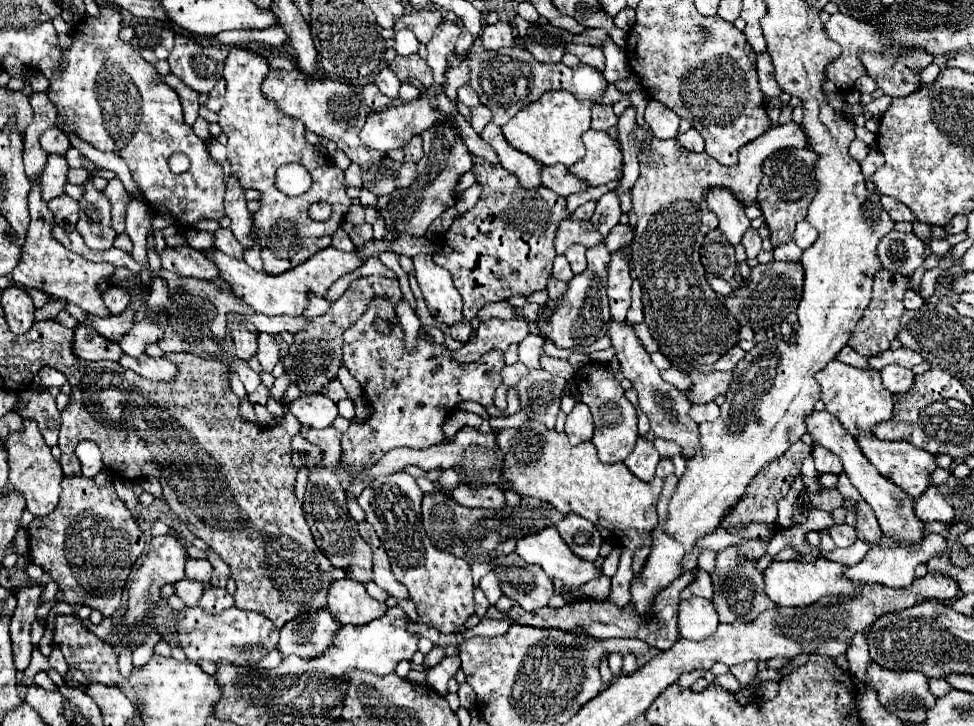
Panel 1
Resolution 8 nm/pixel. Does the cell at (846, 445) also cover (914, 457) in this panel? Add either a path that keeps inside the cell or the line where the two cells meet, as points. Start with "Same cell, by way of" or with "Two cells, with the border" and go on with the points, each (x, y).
Two cells, with the border (857, 439), (862, 454), (876, 467), (876, 470), (882, 476), (897, 484), (908, 496), (911, 496), (911, 499), (915, 499)

